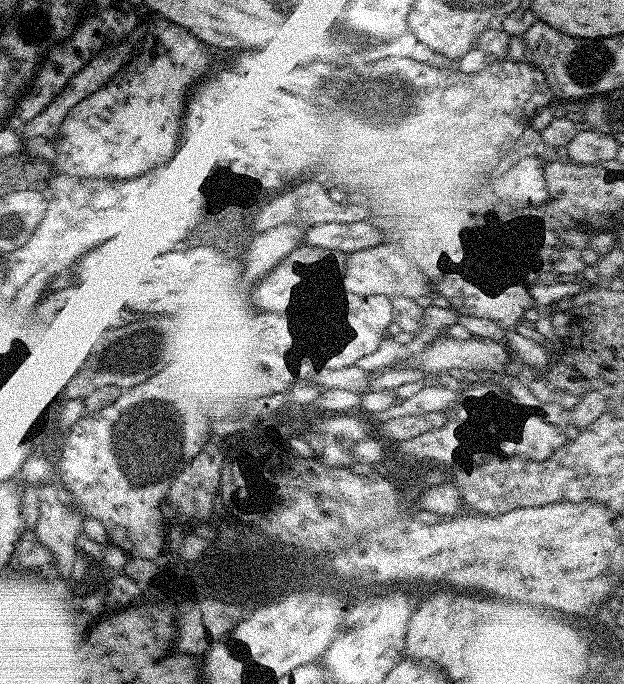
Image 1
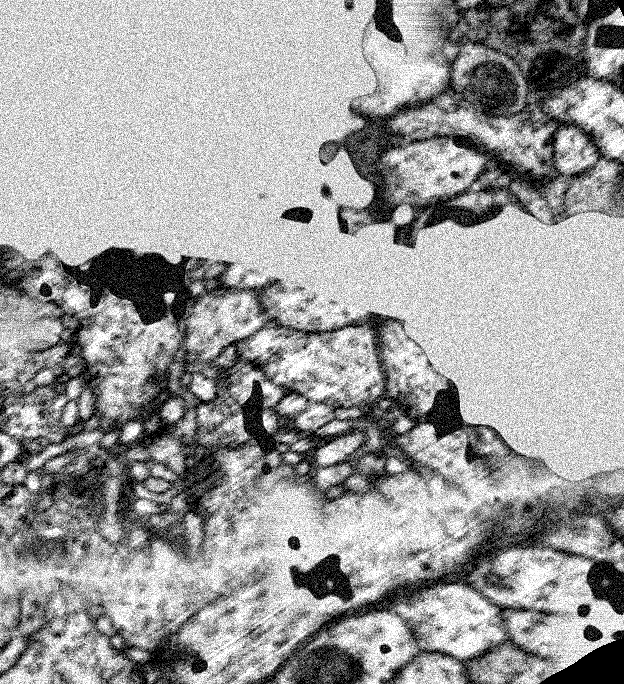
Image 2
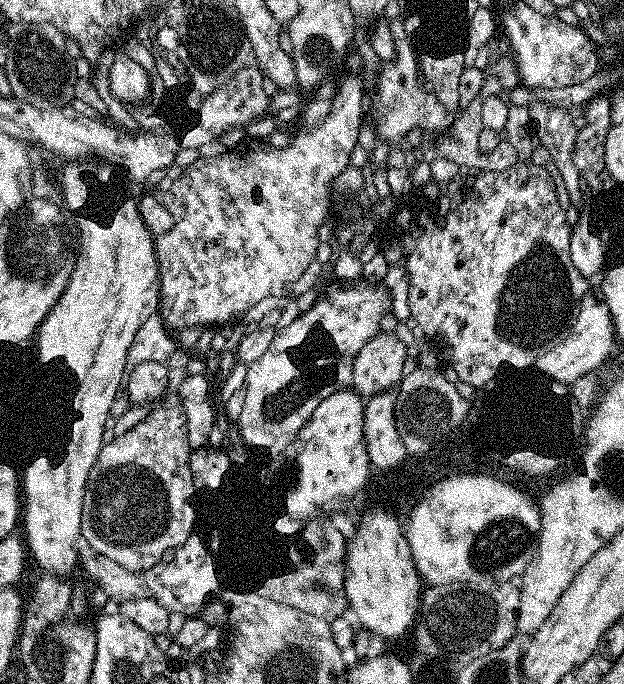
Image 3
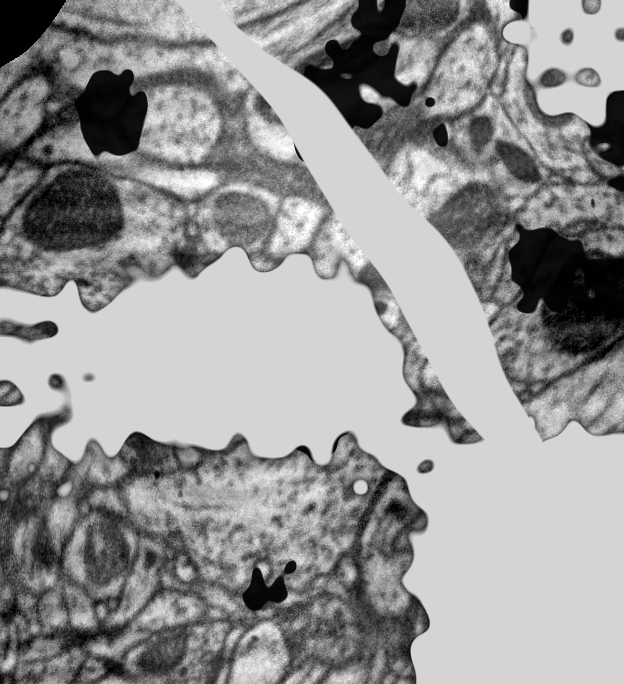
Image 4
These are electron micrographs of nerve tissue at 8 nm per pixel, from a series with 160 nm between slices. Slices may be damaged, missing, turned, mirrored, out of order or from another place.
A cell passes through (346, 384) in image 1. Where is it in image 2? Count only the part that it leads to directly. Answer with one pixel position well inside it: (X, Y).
(315, 414)

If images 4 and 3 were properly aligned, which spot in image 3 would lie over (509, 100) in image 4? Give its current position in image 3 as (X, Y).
(315, 627)

